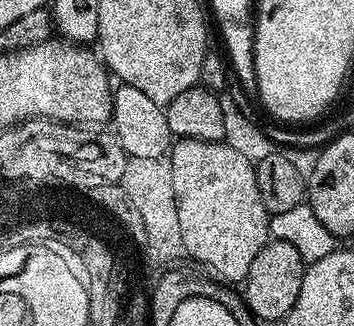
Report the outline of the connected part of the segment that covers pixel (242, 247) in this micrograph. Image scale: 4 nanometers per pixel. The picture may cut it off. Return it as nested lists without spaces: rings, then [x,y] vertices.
[[[182,139],[172,145],[167,159],[186,253],[206,264],[218,281],[240,285],[249,279],[255,254],[271,239],[270,215],[259,198],[254,161],[220,140]]]

